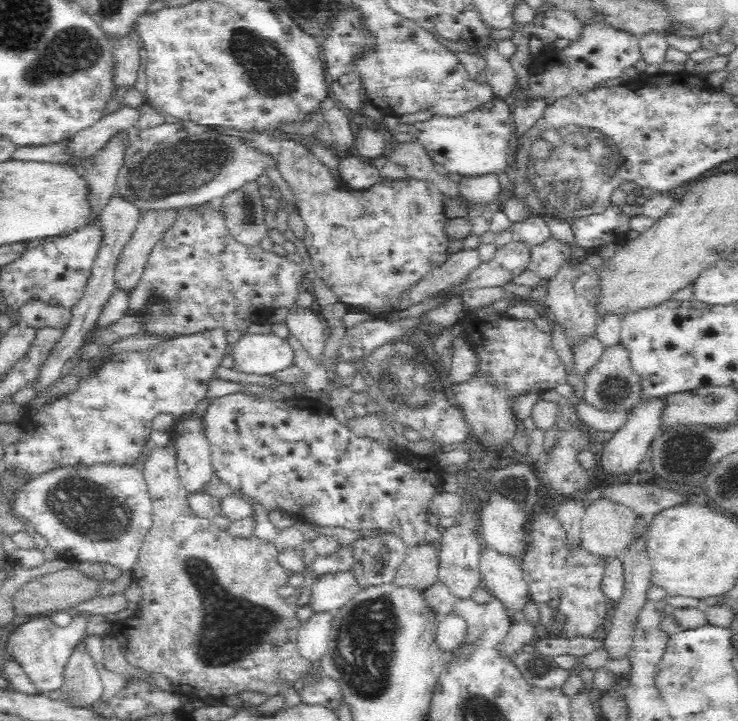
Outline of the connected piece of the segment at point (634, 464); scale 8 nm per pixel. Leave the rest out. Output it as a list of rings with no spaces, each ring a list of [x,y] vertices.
[[[662,400],[650,402],[639,402],[631,409],[631,415],[626,424],[614,433],[610,440],[604,442],[602,450],[599,452],[597,464],[602,468],[604,474],[608,476],[620,476],[621,474],[632,473],[647,461],[651,450],[651,442],[658,434],[658,422],[660,422],[660,410],[662,410]]]

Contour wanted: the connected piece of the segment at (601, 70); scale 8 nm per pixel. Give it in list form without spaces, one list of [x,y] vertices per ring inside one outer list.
[[[585,26],[584,36],[580,42],[574,42],[572,46],[561,50],[559,56],[559,66],[542,68],[539,57],[533,58],[529,66],[529,89],[525,91],[528,97],[534,94],[545,95],[551,103],[554,98],[564,96],[564,94],[578,94],[589,90],[593,85],[602,81],[623,77],[623,72],[641,60],[638,50],[638,38],[628,32],[615,30],[608,26]]]

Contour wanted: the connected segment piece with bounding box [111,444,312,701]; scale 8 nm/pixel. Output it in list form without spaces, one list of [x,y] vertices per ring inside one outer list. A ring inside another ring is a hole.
[[[170,444],[165,449],[154,447],[149,457],[145,460],[140,472],[149,491],[152,510],[152,521],[148,535],[141,546],[137,564],[131,570],[135,578],[135,583],[138,584],[141,592],[142,612],[141,615],[133,616],[130,619],[124,620],[124,622],[120,622],[120,624],[116,622],[114,628],[111,628],[112,634],[114,634],[113,636],[120,642],[120,646],[122,646],[125,659],[132,666],[142,668],[142,670],[146,670],[150,674],[164,675],[175,693],[179,695],[184,694],[192,700],[218,701],[226,696],[232,696],[232,694],[237,695],[239,692],[244,692],[245,690],[260,691],[267,693],[269,696],[276,695],[278,693],[278,687],[274,683],[270,683],[270,678],[272,678],[274,672],[278,672],[278,669],[292,683],[297,678],[302,679],[302,674],[312,664],[302,659],[296,650],[297,631],[301,627],[301,623],[297,620],[296,606],[288,605],[285,599],[276,592],[280,586],[288,585],[288,580],[292,576],[292,570],[278,562],[277,557],[280,552],[274,542],[265,542],[255,535],[251,538],[246,538],[246,540],[235,540],[234,538],[229,538],[227,533],[222,531],[212,520],[197,518],[188,507],[187,495],[189,493],[183,489],[179,481],[178,471],[174,464],[174,449],[171,448]]]

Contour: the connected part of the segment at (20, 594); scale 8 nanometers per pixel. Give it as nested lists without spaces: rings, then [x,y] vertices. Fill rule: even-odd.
[[[72,569],[57,570],[53,573],[40,575],[26,584],[22,584],[12,596],[10,603],[15,616],[20,618],[35,619],[38,617],[50,616],[62,611],[71,611],[77,603],[84,602],[96,597],[96,581],[94,579],[82,577]]]

